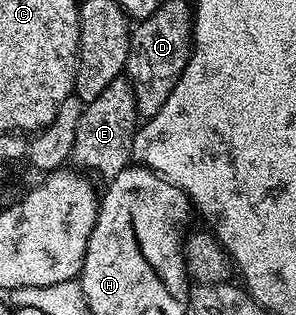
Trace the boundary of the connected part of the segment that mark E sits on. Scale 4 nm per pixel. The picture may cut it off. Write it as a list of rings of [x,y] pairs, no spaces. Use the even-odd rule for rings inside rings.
[[[126,77],[114,79],[105,85],[105,89],[101,89],[92,103],[84,106],[81,121],[77,121],[77,141],[73,141],[70,162],[76,163],[74,166],[84,172],[96,171],[104,175],[104,180],[109,181],[132,162],[131,146],[140,119],[139,110],[135,108],[131,80]]]

